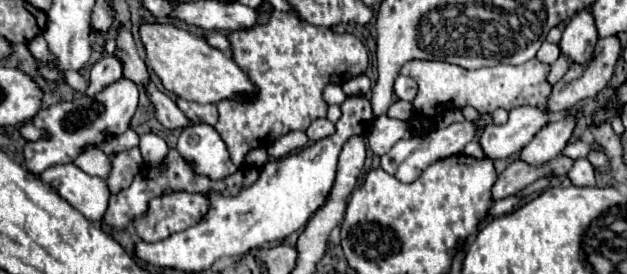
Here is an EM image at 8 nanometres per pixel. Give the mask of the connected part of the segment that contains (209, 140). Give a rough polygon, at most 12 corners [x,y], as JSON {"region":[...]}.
{"region":[[208,124],[184,128],[176,150],[196,174],[224,180],[238,170]]}

